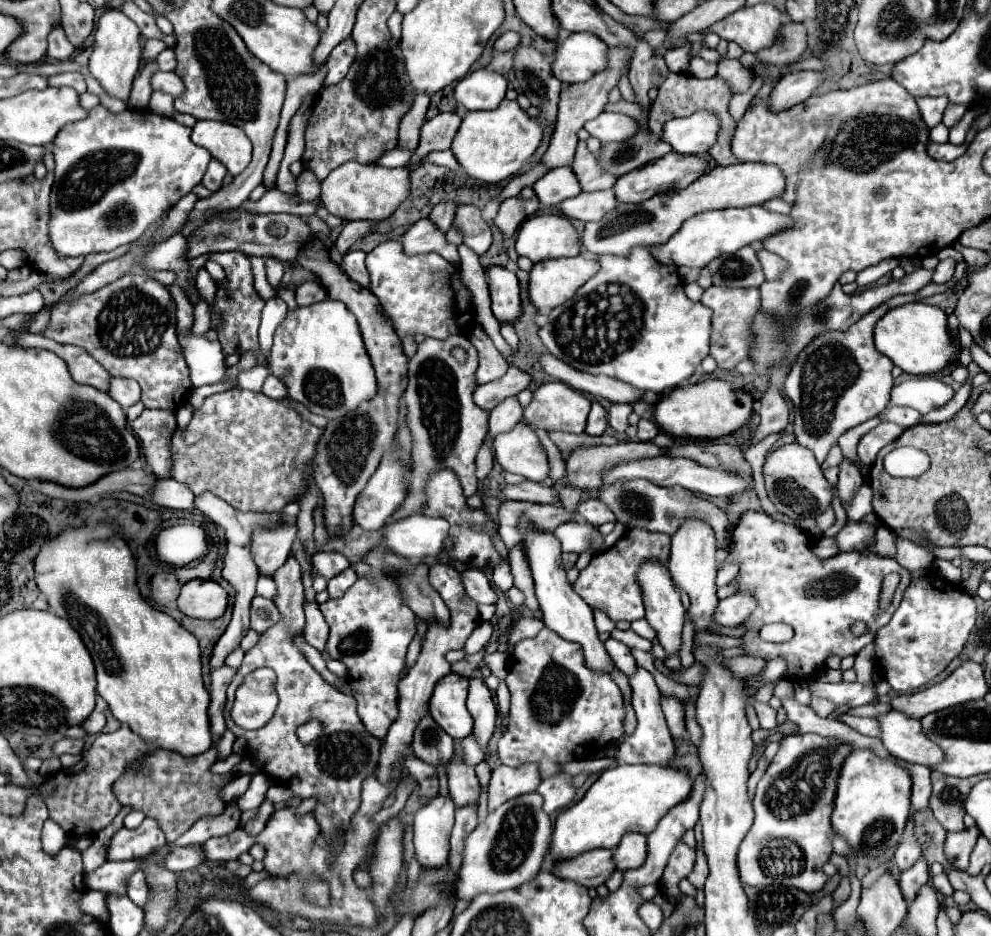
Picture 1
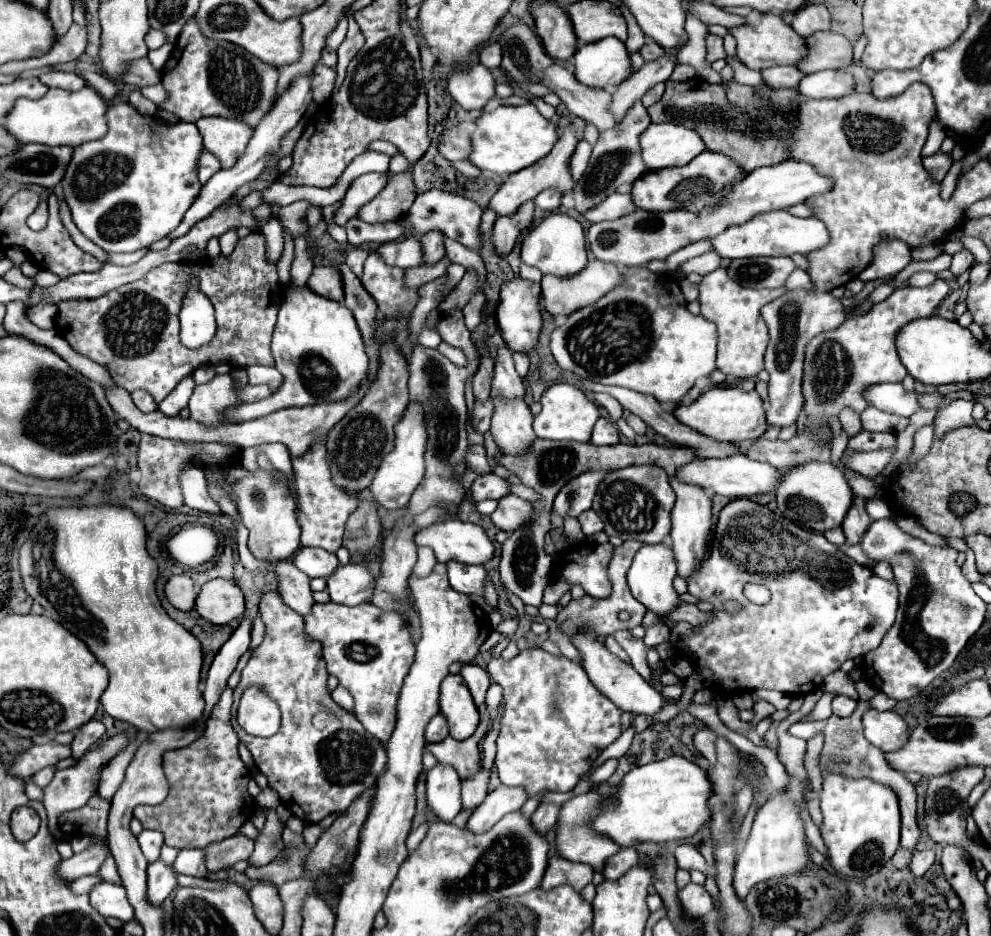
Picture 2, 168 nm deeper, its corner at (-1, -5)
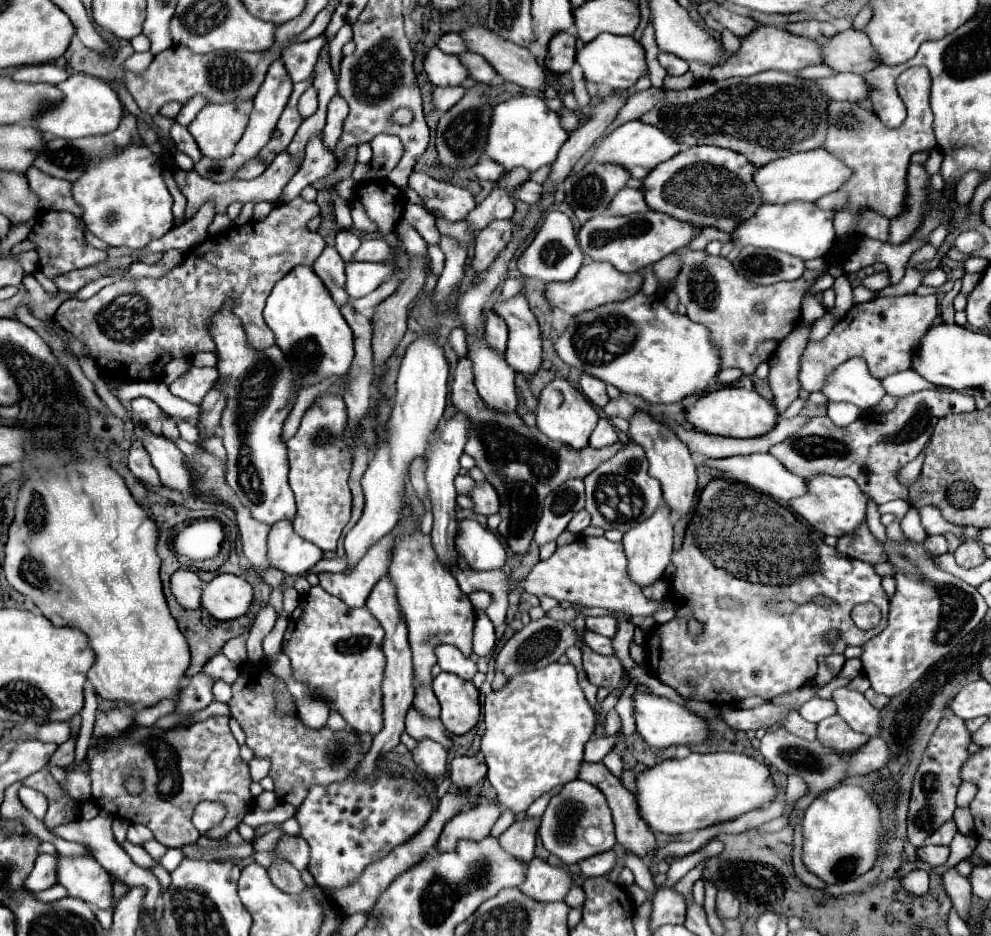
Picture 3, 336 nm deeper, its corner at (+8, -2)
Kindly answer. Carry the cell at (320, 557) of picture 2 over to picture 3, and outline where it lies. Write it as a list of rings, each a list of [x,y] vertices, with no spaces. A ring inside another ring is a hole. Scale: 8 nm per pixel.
[[[277,523],[269,531],[269,561],[273,561],[275,569],[291,575],[303,575],[319,559],[323,559],[323,551],[297,537],[291,523]]]

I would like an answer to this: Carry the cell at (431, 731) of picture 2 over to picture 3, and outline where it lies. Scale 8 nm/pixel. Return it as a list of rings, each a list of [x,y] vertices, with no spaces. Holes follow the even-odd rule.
[[[419,685],[419,689],[415,689],[413,707],[427,719],[439,717],[439,701],[437,701],[431,685]]]

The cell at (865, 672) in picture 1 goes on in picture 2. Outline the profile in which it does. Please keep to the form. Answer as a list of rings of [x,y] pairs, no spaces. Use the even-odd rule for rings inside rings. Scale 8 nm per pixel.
[[[858,702],[858,708],[850,716],[841,718],[832,715],[828,718],[828,722],[822,730],[824,732],[824,746],[820,752],[820,770],[844,774],[848,778],[870,778],[874,782],[890,786],[894,790],[894,794],[898,796],[898,804],[900,804],[900,816],[902,816],[902,838],[900,838],[902,844],[900,846],[906,850],[914,850],[918,836],[920,836],[920,830],[916,824],[916,790],[914,790],[914,784],[910,784],[910,780],[906,780],[904,774],[900,774],[888,766],[888,762],[884,760],[884,752],[880,748],[874,748],[874,744],[870,744],[864,738],[862,714],[868,708],[870,708],[868,702]]]

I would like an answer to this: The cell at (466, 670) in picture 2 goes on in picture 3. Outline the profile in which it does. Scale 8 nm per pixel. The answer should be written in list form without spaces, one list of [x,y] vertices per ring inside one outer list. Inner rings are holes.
[[[439,645],[435,649],[435,655],[437,655],[437,663],[443,671],[447,673],[453,673],[453,675],[459,675],[461,679],[465,681],[471,681],[477,673],[477,665],[473,659],[465,657],[457,647],[453,645]]]

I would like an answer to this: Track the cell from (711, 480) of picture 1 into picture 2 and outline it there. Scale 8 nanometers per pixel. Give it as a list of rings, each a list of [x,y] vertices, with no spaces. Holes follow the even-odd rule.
[[[738,454],[738,456],[730,456],[730,458],[718,458],[718,460],[692,460],[690,464],[678,468],[676,474],[680,480],[686,480],[688,484],[696,484],[702,486],[710,492],[728,496],[728,498],[750,498],[756,494],[768,494],[768,492],[776,492],[780,480],[782,480],[782,472],[778,472],[774,466],[766,464],[766,462],[756,462],[750,460],[746,454]]]

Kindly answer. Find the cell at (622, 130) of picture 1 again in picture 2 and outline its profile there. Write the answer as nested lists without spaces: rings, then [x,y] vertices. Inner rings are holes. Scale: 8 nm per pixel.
[[[552,64],[550,68],[546,68],[540,84],[544,84],[554,94],[558,94],[560,100],[574,116],[580,116],[596,124],[600,132],[614,128],[614,116],[608,112],[608,104],[612,98],[608,90],[598,90],[598,88],[580,84],[570,70],[558,64]]]

